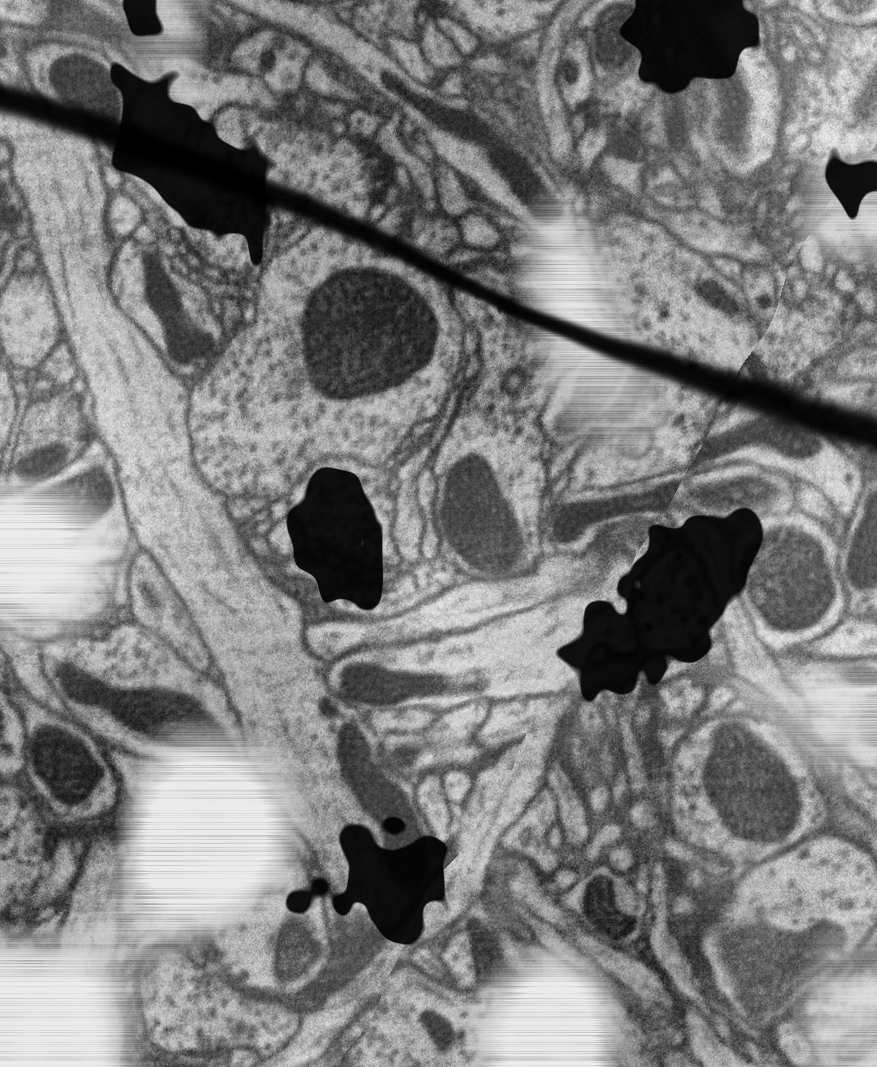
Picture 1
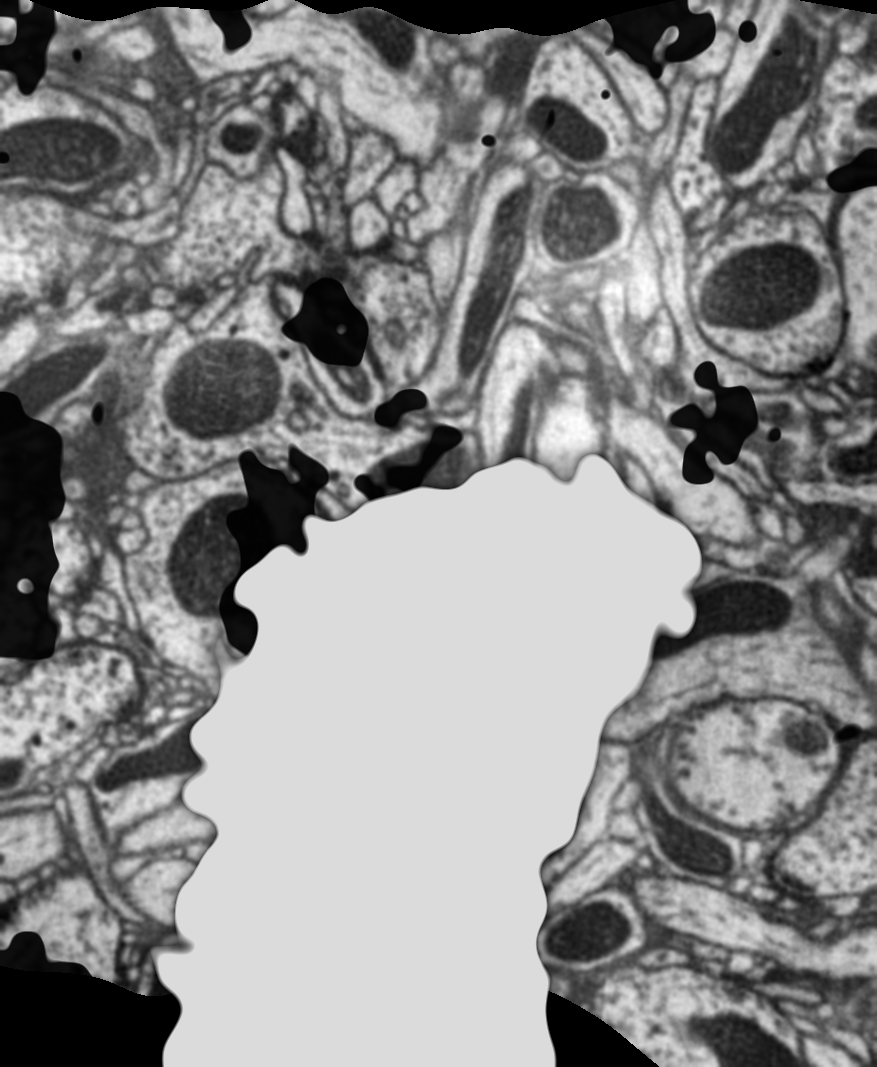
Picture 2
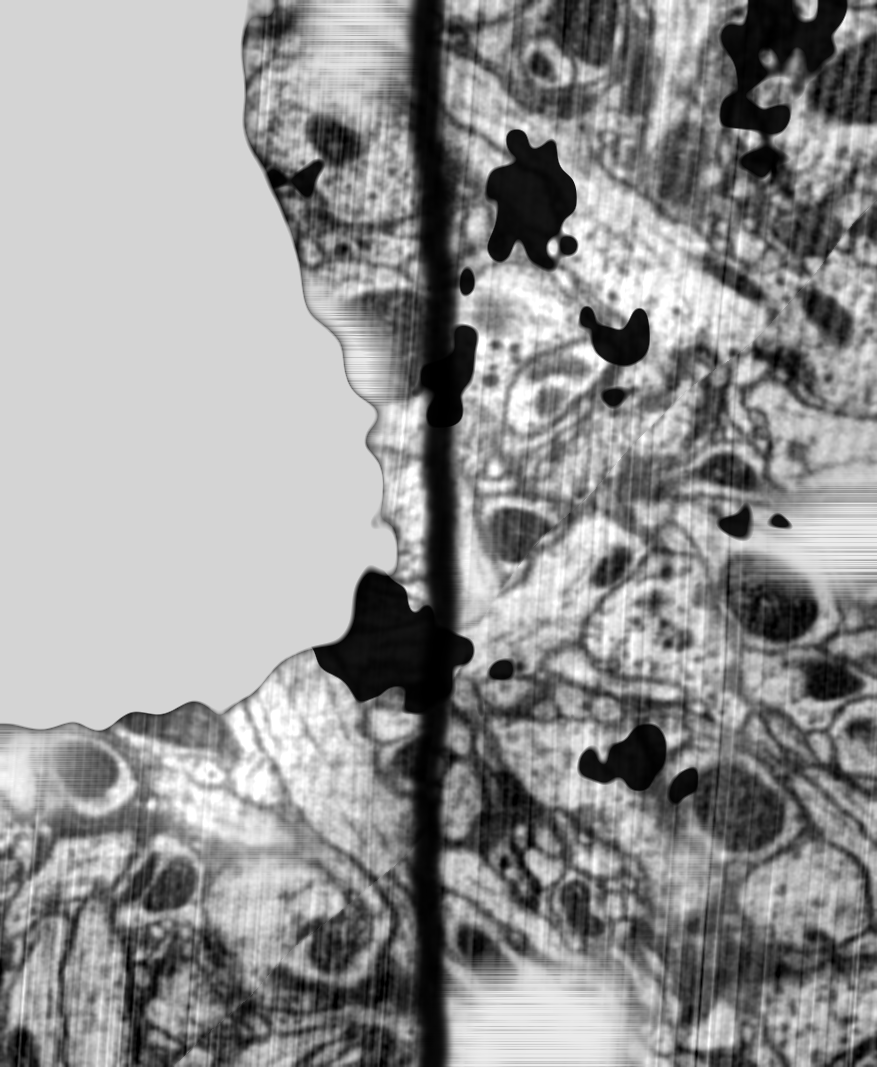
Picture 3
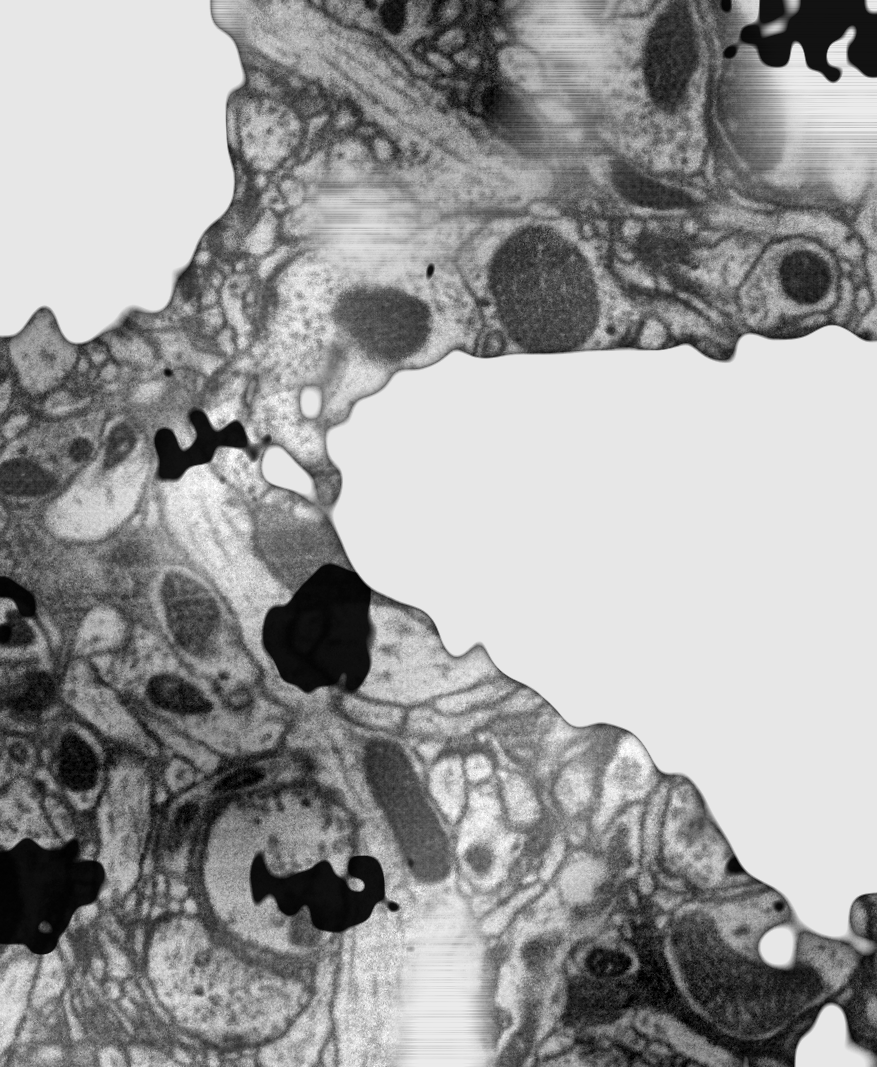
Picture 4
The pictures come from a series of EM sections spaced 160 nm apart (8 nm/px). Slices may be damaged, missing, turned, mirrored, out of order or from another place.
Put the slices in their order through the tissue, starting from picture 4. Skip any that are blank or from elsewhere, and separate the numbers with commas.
4, 2, 1, 3

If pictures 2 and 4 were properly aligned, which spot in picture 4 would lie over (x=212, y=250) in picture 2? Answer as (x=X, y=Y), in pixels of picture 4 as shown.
(x=677, y=260)

